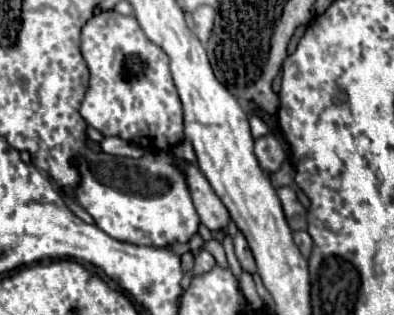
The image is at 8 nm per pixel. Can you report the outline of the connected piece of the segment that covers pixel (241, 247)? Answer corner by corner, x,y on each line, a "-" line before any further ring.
237,232
237,236
233,238
233,244
235,244
235,254
237,254
239,262
241,262
241,268
249,270
253,274
255,272
255,260
253,260
253,254
251,254
251,250
247,246
245,236
241,232

